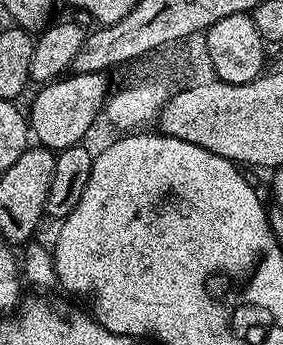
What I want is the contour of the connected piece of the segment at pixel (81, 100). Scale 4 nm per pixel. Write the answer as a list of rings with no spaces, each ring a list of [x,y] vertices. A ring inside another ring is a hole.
[[[78,73],[65,75],[55,81],[39,86],[36,98],[32,101],[32,110],[27,110],[26,120],[30,133],[36,137],[45,149],[59,151],[79,145],[84,136],[92,129],[96,116],[100,117],[105,108],[106,94],[109,92],[107,76],[104,73]],[[105,92],[105,93],[104,93]]]

